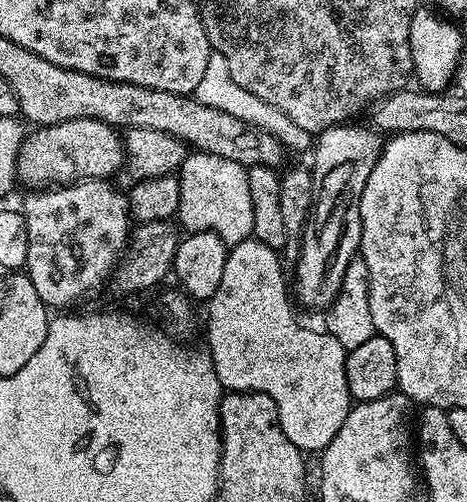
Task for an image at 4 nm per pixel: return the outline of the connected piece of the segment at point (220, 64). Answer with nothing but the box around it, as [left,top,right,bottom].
[193,51,313,153]

